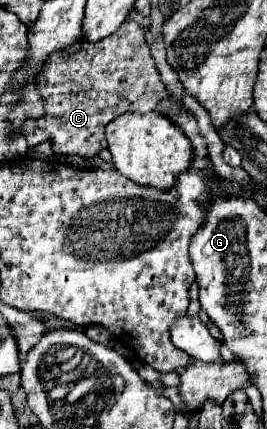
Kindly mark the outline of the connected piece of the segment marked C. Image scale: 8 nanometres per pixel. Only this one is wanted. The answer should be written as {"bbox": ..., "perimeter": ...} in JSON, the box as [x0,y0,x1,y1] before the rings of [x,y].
{"bbox":[24,19,168,157],"perimeter":[[[130,19],[100,43],[78,39],[72,47],[53,53],[42,67],[36,87],[46,107],[40,119],[24,123],[28,143],[38,145],[48,141],[54,153],[80,157],[96,157],[106,147],[104,129],[112,119],[134,111],[156,111],[160,99],[168,95],[154,67],[144,31]]]}

